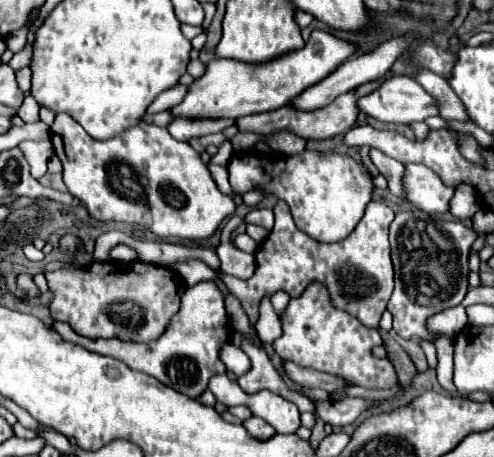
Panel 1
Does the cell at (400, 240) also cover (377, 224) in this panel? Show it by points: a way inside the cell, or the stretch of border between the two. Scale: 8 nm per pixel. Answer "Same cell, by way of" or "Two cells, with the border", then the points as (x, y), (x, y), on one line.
Two cells, with the border (386, 310), (389, 299), (394, 291), (394, 265), (388, 234), (396, 211)

